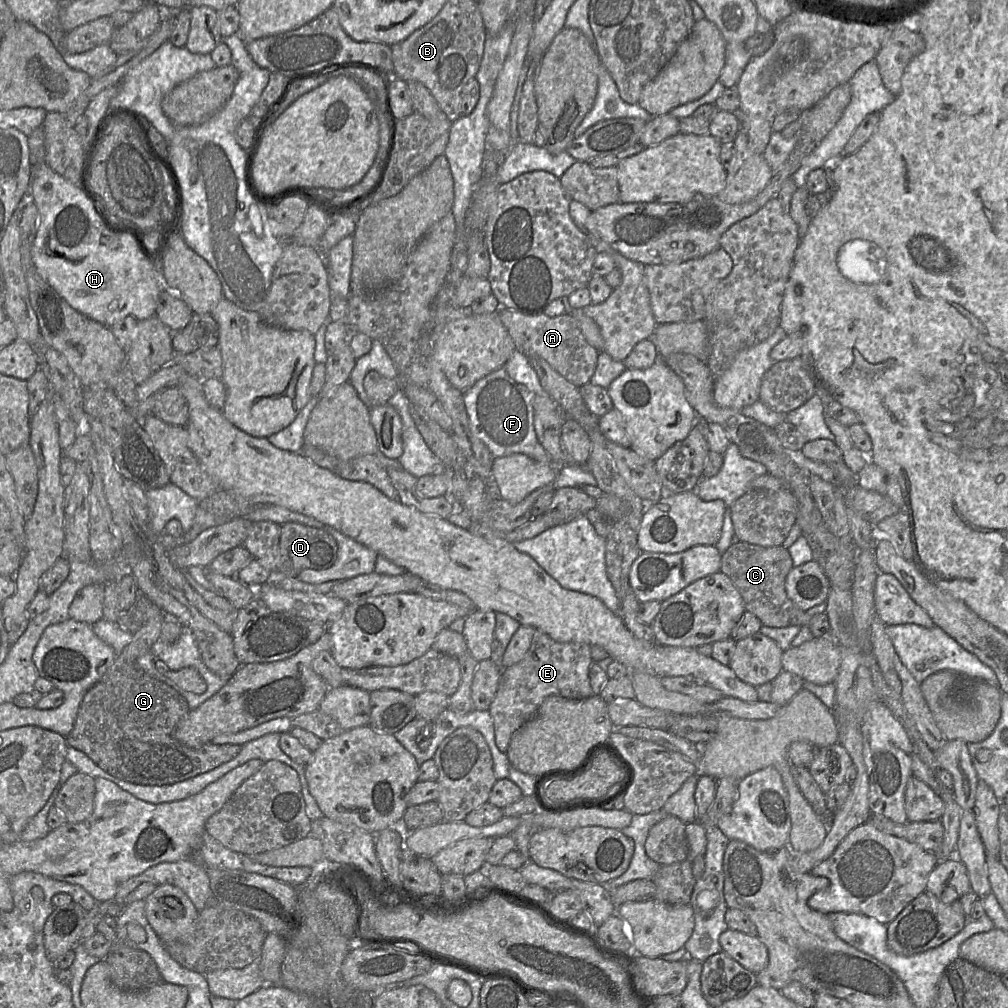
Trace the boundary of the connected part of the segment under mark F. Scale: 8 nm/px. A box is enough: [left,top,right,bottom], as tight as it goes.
[464,350,550,464]

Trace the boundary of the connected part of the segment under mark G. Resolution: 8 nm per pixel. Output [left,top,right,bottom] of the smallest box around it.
[66,654,242,786]

